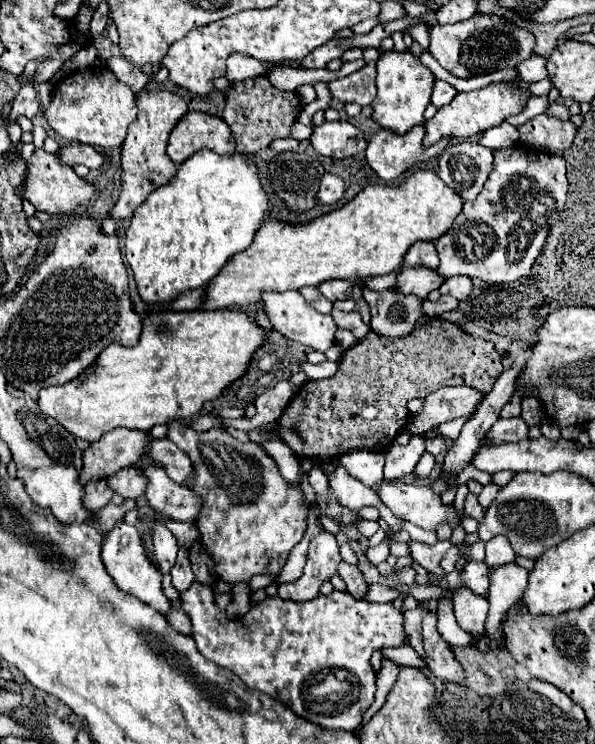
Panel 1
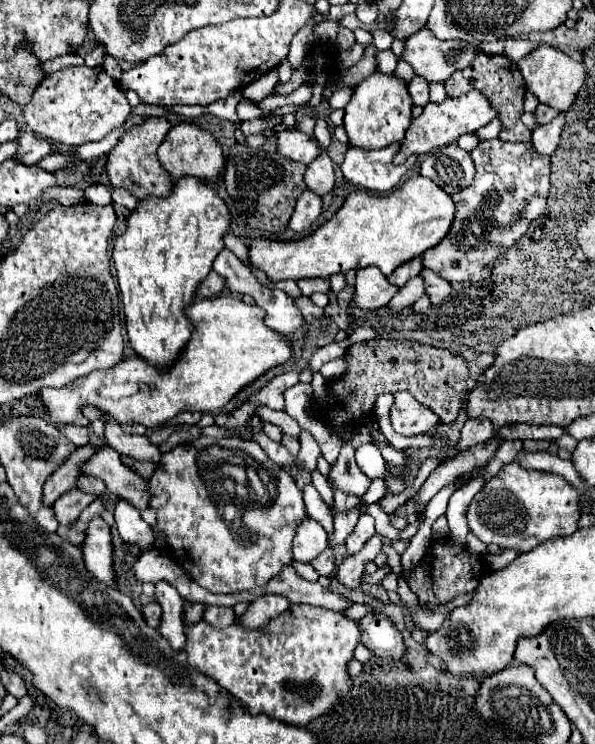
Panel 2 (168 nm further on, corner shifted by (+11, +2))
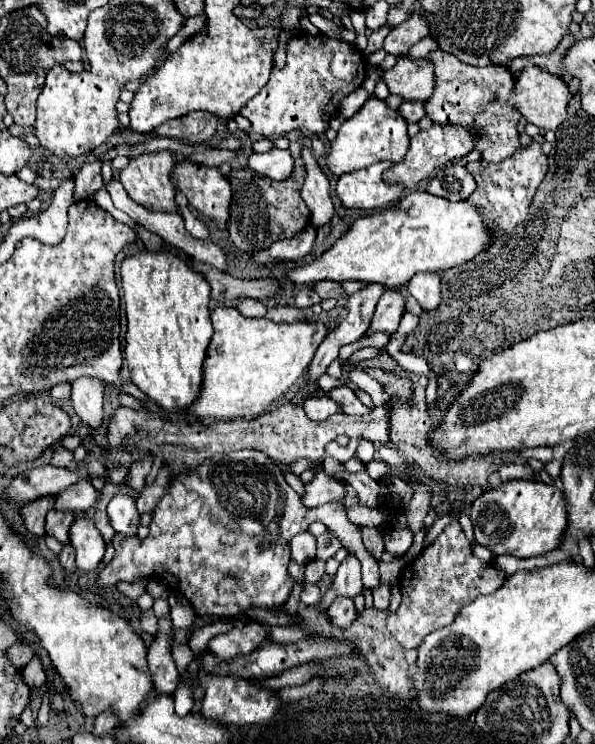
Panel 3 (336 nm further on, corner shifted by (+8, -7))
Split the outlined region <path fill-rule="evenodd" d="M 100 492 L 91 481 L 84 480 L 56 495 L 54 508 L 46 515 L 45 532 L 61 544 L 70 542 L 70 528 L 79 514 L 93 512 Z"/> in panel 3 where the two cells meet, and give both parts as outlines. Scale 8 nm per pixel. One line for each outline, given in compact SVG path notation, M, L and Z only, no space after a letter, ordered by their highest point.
M84 480L75 486L56 495L55 510L72 511L79 514L93 512L95 504L98 503L100 492L95 489L91 481Z
M49 510L46 515L45 532L59 540L61 544L70 542L70 528L79 513L72 511Z

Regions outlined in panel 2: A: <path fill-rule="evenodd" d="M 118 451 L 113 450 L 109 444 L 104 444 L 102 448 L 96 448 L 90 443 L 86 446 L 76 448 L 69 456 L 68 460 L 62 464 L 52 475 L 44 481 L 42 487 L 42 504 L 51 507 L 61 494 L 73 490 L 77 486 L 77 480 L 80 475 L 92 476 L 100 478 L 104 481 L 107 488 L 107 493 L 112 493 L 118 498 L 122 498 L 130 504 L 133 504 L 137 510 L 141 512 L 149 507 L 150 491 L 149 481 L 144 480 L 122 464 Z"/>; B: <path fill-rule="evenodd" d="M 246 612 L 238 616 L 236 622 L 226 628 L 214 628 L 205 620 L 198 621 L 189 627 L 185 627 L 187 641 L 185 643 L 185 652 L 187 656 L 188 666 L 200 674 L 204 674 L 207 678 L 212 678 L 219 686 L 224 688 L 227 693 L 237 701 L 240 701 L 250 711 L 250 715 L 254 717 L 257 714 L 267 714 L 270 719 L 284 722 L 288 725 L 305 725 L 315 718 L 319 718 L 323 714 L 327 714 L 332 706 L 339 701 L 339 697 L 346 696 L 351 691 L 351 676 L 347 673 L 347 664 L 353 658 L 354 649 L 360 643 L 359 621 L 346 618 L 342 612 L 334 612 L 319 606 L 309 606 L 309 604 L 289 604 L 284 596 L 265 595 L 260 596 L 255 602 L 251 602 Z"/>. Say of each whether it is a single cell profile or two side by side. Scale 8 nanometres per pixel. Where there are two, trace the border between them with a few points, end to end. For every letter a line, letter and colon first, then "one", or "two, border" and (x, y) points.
A: two, border (97, 448), (80, 465), (82, 474)
B: two, border (291, 605), (273, 617), (261, 629), (251, 629), (235, 622)

